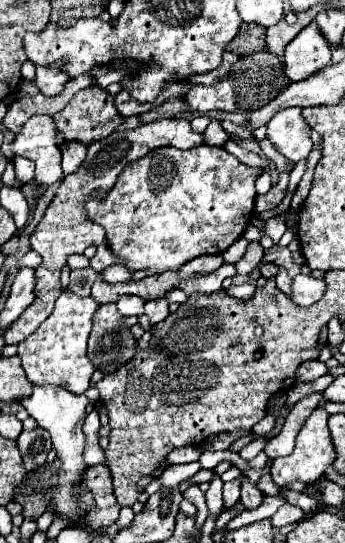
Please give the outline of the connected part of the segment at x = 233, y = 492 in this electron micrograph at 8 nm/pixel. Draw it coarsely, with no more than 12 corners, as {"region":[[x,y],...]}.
{"region":[[242,478],[224,482],[224,508],[238,502]]}

